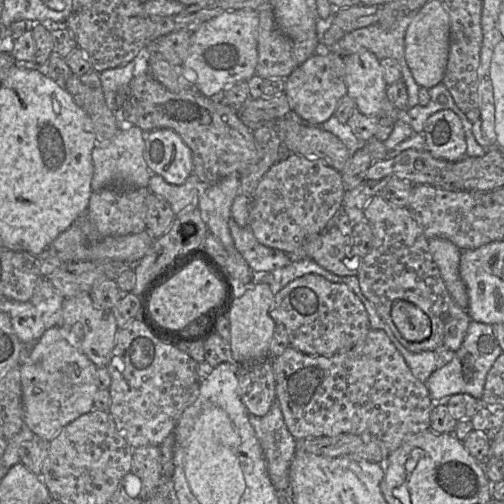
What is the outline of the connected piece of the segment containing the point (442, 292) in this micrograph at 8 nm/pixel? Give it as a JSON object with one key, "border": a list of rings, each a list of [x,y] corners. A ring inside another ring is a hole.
{"border":[[[378,194],[364,207],[363,215],[374,236],[372,249],[362,257],[357,275],[363,295],[407,350],[422,352],[446,349],[456,352],[463,343],[472,319],[450,296],[429,252],[428,239],[409,209],[394,206]],[[398,300],[408,301],[428,315],[431,321],[431,335],[428,339],[411,342],[401,335],[391,318],[392,305]]]}

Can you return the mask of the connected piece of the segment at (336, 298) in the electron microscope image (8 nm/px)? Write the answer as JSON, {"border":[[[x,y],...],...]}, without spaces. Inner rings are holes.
{"border":[[[306,274],[274,296],[271,317],[285,326],[289,345],[311,356],[333,356],[353,348],[370,331],[368,313],[357,295],[344,283],[332,283],[317,274]]]}

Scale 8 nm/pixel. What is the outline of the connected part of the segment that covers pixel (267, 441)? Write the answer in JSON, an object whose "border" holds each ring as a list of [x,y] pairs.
{"border":[[[275,400],[263,417],[249,414],[249,421],[263,450],[274,488],[289,491],[289,470],[296,451],[296,439],[287,429],[279,403]]]}

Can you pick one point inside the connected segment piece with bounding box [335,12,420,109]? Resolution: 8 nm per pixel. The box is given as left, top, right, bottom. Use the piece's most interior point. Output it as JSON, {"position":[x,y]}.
{"position":[385,43]}

